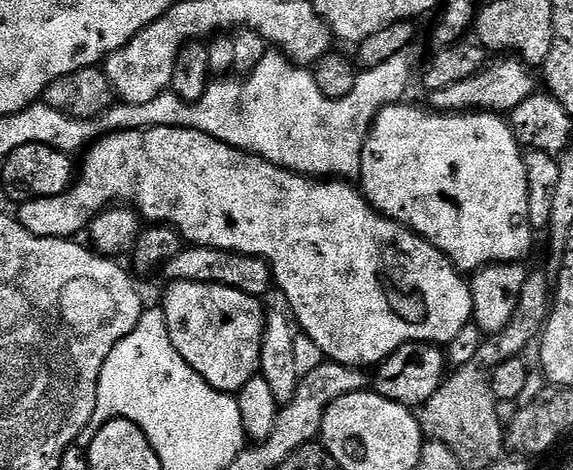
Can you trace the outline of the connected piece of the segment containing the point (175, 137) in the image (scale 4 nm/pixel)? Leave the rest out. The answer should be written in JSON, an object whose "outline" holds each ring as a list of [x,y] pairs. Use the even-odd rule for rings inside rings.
{"outline":[[[139,128],[133,132],[109,132],[107,136],[101,136],[83,153],[84,165],[79,165],[78,175],[72,181],[72,187],[67,188],[62,194],[50,198],[38,198],[37,200],[25,200],[19,205],[18,219],[30,234],[38,238],[58,238],[70,240],[80,235],[92,223],[92,219],[99,212],[116,205],[131,206],[140,213],[145,221],[152,224],[166,224],[169,228],[176,229],[189,245],[197,248],[221,248],[237,252],[243,256],[257,256],[262,258],[272,267],[272,278],[277,289],[288,295],[288,308],[291,319],[298,325],[299,331],[317,344],[324,351],[329,361],[346,364],[349,366],[379,366],[385,358],[394,354],[404,344],[419,342],[422,344],[439,344],[447,346],[462,330],[462,326],[473,323],[472,319],[472,290],[469,281],[465,279],[459,268],[455,268],[442,250],[438,250],[430,242],[426,242],[417,232],[412,232],[405,224],[391,220],[388,216],[377,212],[364,198],[364,193],[359,187],[345,182],[340,178],[313,178],[300,176],[297,172],[287,172],[285,168],[279,168],[277,164],[266,162],[262,157],[253,152],[243,152],[241,148],[230,146],[218,138],[208,136],[198,130],[189,128]]]}

